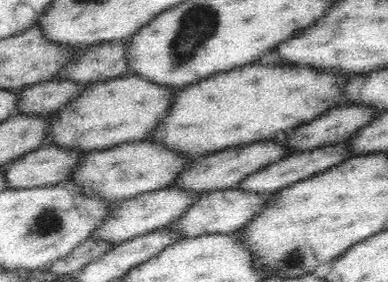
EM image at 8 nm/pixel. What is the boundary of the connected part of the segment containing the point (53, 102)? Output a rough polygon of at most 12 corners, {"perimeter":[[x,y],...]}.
{"perimeter":[[50,80],[19,92],[17,114],[47,116],[93,83]]}

